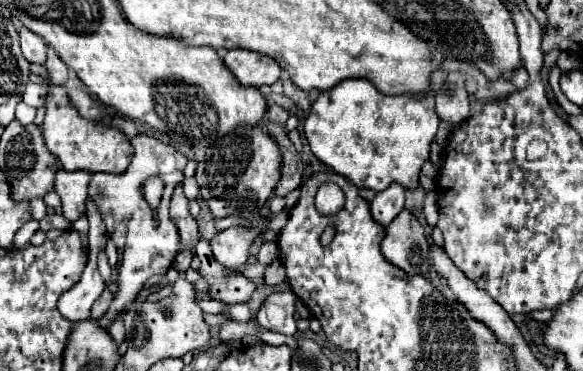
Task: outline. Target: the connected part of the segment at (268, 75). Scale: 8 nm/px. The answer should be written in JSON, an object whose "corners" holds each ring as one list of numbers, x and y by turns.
{"corners":[[228,50,222,62,242,86,272,86,282,74,276,60,250,50]]}

